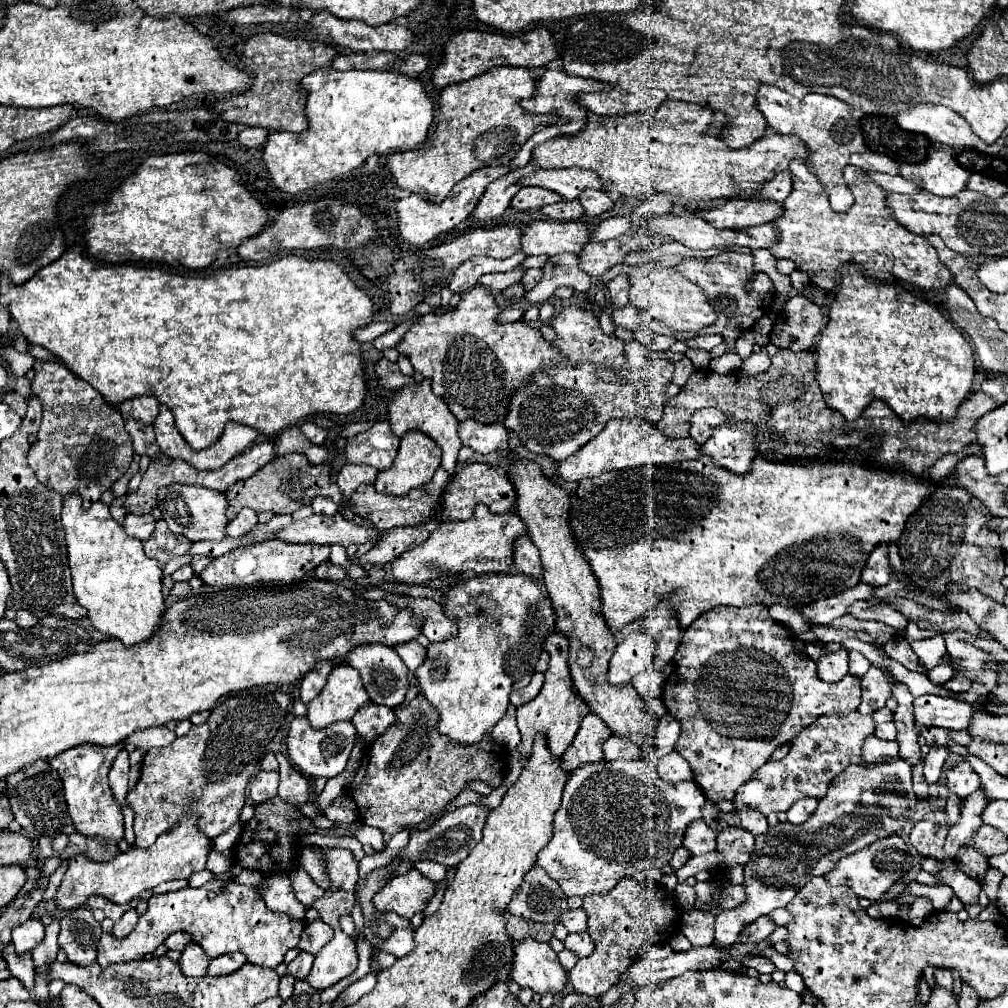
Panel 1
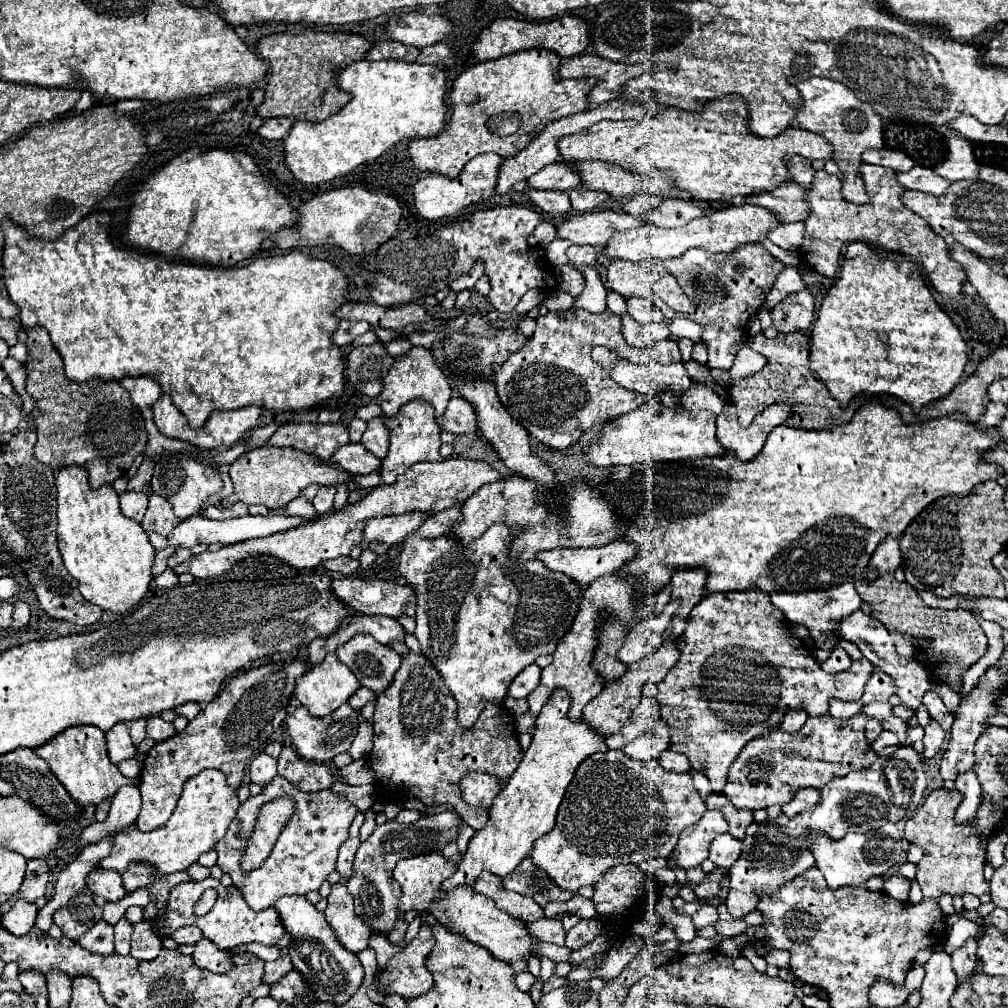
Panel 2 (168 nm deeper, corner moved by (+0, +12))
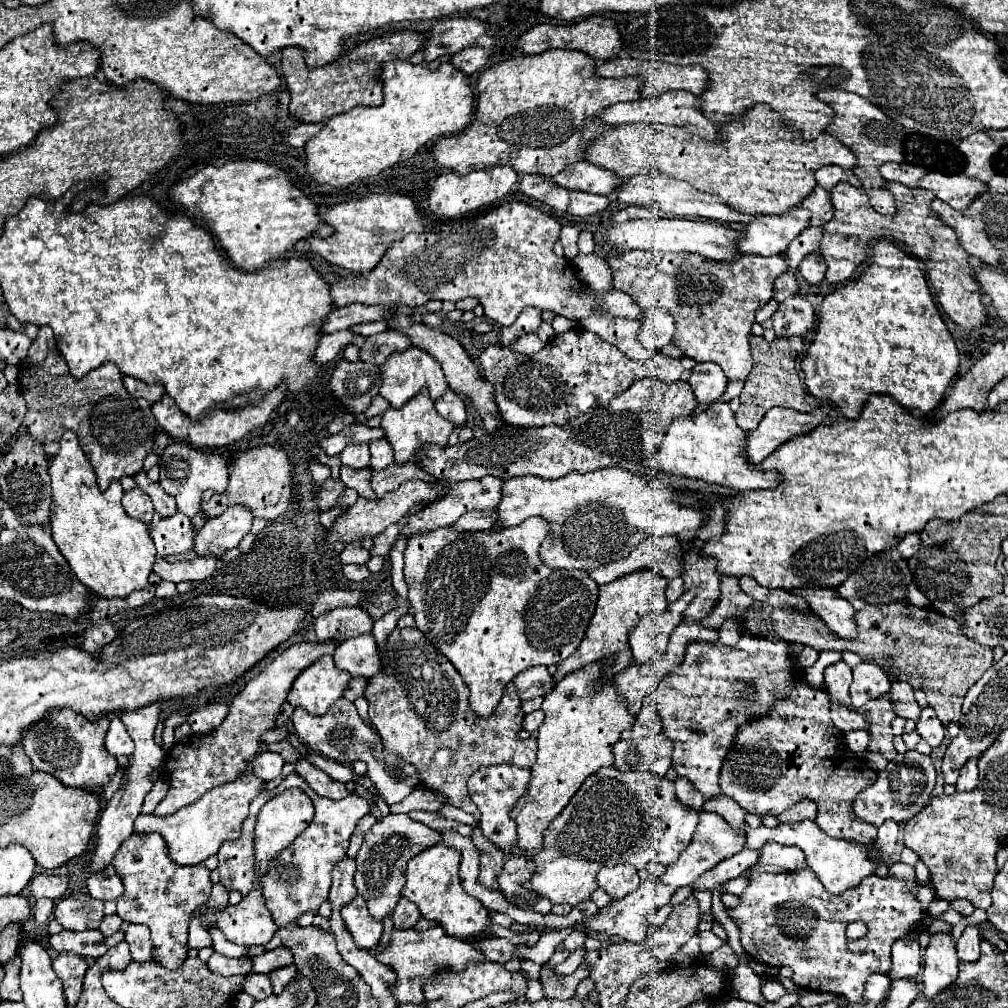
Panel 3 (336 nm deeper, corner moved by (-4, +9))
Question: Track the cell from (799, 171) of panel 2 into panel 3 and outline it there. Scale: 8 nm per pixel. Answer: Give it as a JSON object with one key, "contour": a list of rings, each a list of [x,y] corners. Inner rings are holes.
{"contour":[[[823,166],[823,168],[819,168],[815,172],[815,180],[825,190],[831,190],[837,182],[849,182],[849,184],[861,188],[861,182],[853,176],[853,170],[845,170],[841,166]]]}

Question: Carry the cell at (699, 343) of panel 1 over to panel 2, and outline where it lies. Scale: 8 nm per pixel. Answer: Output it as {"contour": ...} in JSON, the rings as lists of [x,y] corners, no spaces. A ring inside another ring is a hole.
{"contour":[[[685,317],[663,319],[663,325],[669,327],[671,335],[675,335],[675,337],[687,337],[687,339],[691,339],[691,341],[695,341],[695,343],[697,343],[697,339],[699,339],[701,333],[703,333],[703,329],[701,329],[695,321],[685,319]]]}

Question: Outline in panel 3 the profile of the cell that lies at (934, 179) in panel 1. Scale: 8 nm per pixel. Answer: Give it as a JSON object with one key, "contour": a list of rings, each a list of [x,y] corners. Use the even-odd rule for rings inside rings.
{"contour":[[[973,132],[959,144],[959,152],[965,156],[965,174],[969,178],[979,178],[981,182],[989,182],[995,174],[993,158],[1001,150],[1003,142],[993,142],[985,132]]]}

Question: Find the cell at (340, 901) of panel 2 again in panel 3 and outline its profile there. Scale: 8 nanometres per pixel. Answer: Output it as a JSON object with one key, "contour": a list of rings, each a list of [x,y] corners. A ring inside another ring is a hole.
{"contour":[[[357,896],[353,902],[345,904],[341,908],[341,918],[343,918],[349,934],[353,936],[353,942],[357,948],[373,948],[379,942],[383,924],[377,922],[375,918],[371,918],[371,914],[365,906],[365,898]]]}

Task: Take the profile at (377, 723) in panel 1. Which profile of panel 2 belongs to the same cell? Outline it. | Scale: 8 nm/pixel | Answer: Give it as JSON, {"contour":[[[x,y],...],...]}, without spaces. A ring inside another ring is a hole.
{"contour":[[[359,687],[351,697],[349,697],[349,705],[355,709],[355,711],[359,711],[367,701],[371,701],[371,699],[375,699],[375,693],[373,691],[369,691],[367,687]]]}

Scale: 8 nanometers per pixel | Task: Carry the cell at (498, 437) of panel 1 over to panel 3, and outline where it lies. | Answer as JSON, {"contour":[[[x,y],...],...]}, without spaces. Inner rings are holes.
{"contour":[[[447,390],[447,392],[443,394],[443,398],[439,398],[439,400],[435,402],[435,408],[437,408],[437,412],[439,412],[445,420],[449,420],[455,428],[465,426],[465,422],[467,422],[467,410],[465,410],[465,404],[463,404],[461,396],[457,396],[453,390]]]}

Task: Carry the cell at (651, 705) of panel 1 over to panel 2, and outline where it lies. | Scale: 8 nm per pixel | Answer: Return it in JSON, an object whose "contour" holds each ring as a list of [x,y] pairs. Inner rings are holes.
{"contour":[[[643,697],[639,707],[633,709],[633,715],[631,715],[629,723],[619,733],[607,737],[607,747],[609,749],[621,749],[625,743],[629,743],[637,735],[645,733],[657,719],[659,719],[659,703],[655,699]]]}

